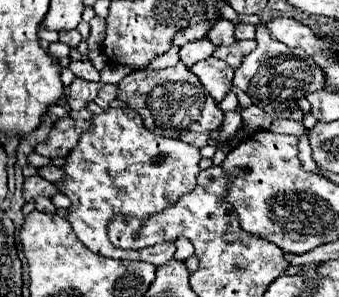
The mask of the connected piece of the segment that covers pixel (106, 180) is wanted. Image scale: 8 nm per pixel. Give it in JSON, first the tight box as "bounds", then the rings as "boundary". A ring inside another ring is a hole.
{"bounds":[54,108,202,266],"boundary":[[[108,108],[102,114],[90,118],[90,130],[80,136],[78,144],[66,156],[66,164],[62,166],[64,178],[54,184],[58,192],[72,200],[66,218],[80,242],[84,242],[94,254],[162,266],[172,260],[176,252],[174,244],[156,244],[142,250],[122,250],[110,242],[108,222],[116,214],[150,218],[152,214],[174,206],[186,192],[196,188],[200,158],[202,156],[198,148],[180,140],[162,138],[146,130],[142,118],[134,110]]]}

